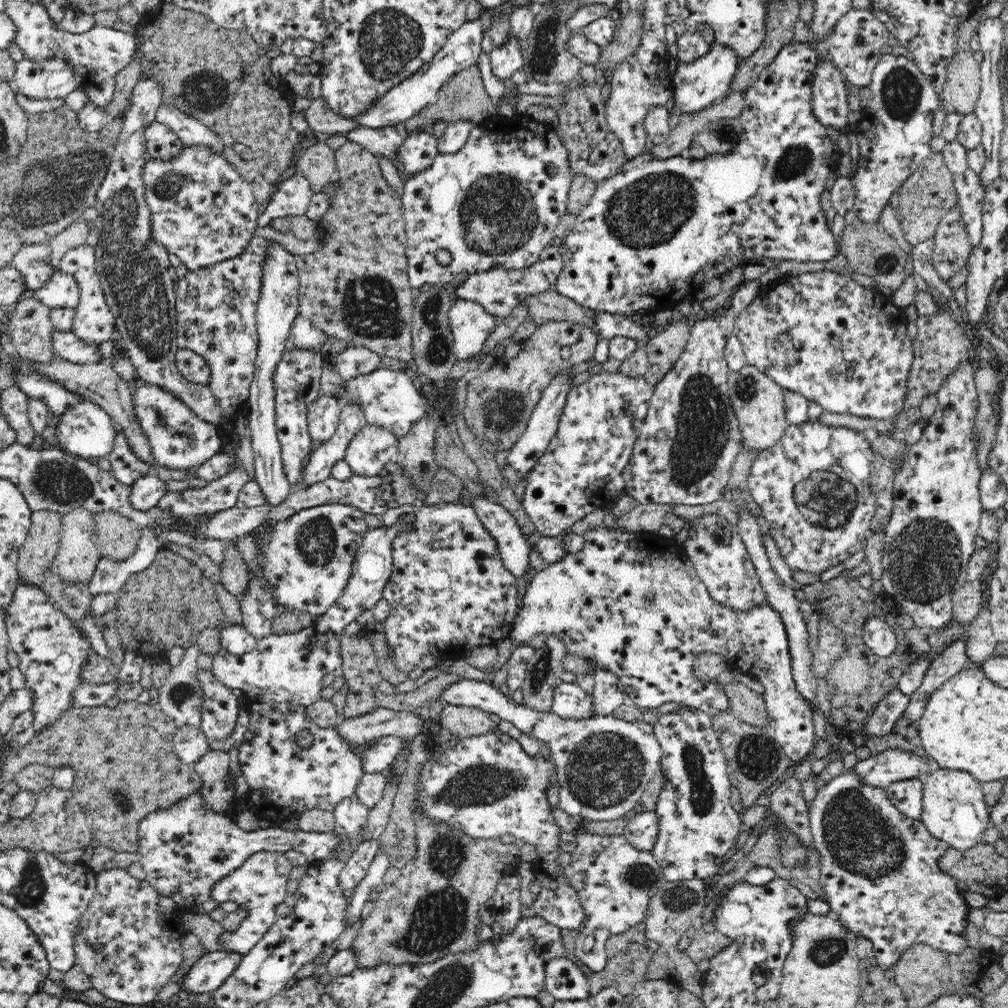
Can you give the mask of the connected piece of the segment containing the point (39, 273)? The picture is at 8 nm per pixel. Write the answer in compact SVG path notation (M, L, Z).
M49 243L22 244L10 266L22 274L26 288L35 291L52 276L50 254Z

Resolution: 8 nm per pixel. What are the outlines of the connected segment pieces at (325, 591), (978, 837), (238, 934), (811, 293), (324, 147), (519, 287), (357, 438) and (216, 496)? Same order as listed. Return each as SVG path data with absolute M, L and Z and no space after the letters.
M321 504L272 523L274 530L262 548L253 542L251 533L240 536L236 543L250 574L260 565L259 572L273 587L277 603L288 610L308 611L314 617L320 616L346 590L354 555L369 530L364 514L350 504Z
M940 768L924 780L922 810L919 818L928 832L947 842L951 848L965 851L980 843L988 830L989 807L984 800L981 782L966 772Z
M262 850L251 854L238 868L213 884L209 898L214 902L236 902L237 906L246 910L246 916L234 931L225 931L218 935L219 950L228 954L245 955L266 934L271 924L279 918L274 911L277 904L284 902L286 896L286 878L278 875L276 860L281 854Z
M826 270L798 275L782 275L776 286L770 288L767 285L760 288L750 304L747 304L746 308L736 317L732 334L740 339L747 364L760 369L785 391L800 393L806 400L816 402L816 404L822 406L823 410L834 412L834 414L856 414L856 416L886 420L903 409L903 396L906 393L906 380L908 380L907 372L910 370L911 360L913 359L912 341L906 335L907 323L905 311L897 308L890 296L882 295L873 288L869 290L850 276Z
M318 142L302 153L302 158L293 165L292 171L302 174L314 192L318 192L338 176L335 150L327 142Z
M547 247L538 262L522 270L492 269L467 276L466 280L453 288L454 298L476 301L489 313L500 319L510 316L513 310L528 296L546 293L554 287L558 273L562 270L563 258L556 247Z
M371 424L364 425L349 442L343 459L353 474L370 478L387 462L396 459L398 444L398 438L391 432Z
M238 466L228 476L210 481L209 485L201 489L188 488L182 492L168 492L158 505L174 511L174 515L184 525L184 530L180 531L191 534L191 528L200 515L211 515L234 507L238 493L248 481L248 473Z

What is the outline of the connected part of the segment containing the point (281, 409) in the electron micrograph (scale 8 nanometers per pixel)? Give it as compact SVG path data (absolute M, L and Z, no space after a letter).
M294 349L282 354L275 366L272 383L274 383L274 414L278 440L281 444L281 455L284 459L284 471L290 484L296 489L301 485L302 464L312 450L312 441L308 432L306 409L322 395L321 378L326 357L322 353L304 349Z

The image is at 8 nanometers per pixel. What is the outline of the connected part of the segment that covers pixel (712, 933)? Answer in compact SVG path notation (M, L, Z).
M712 922L703 924L696 932L694 938L684 952L689 958L698 964L700 960L711 959L717 952L728 946L730 940L727 936L720 934Z

